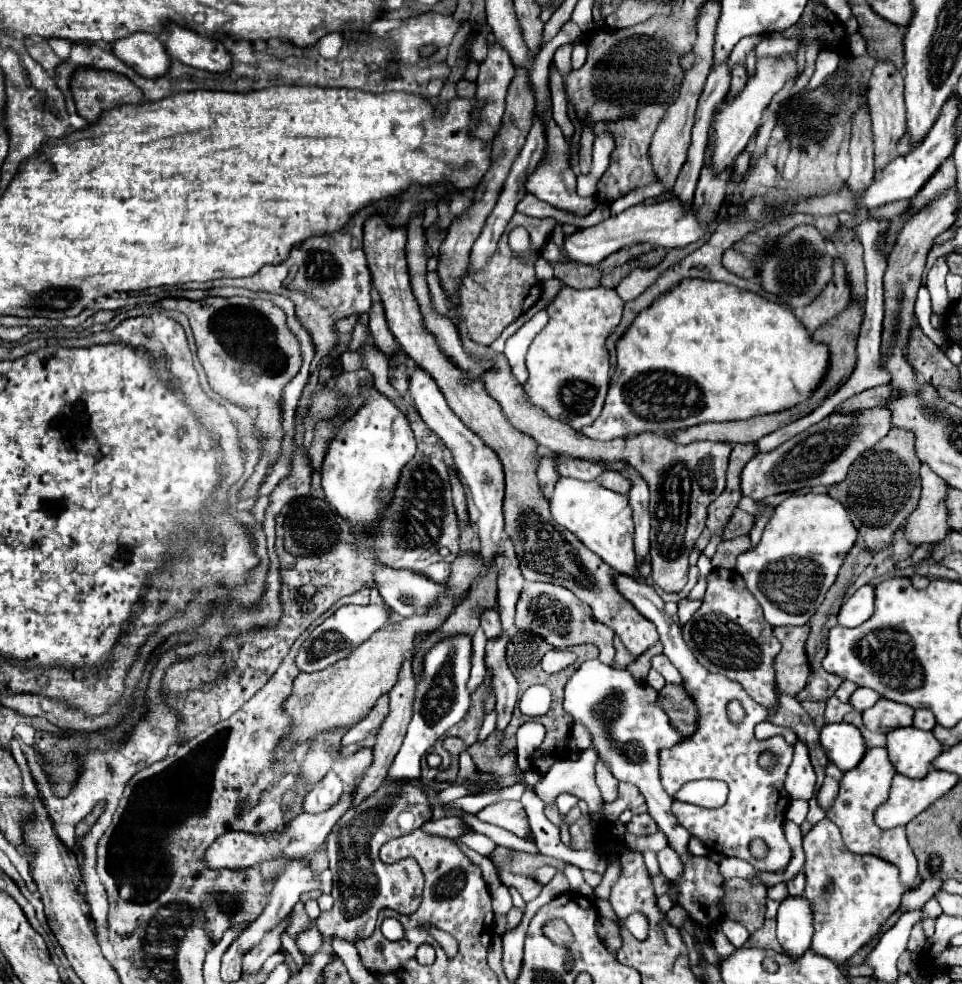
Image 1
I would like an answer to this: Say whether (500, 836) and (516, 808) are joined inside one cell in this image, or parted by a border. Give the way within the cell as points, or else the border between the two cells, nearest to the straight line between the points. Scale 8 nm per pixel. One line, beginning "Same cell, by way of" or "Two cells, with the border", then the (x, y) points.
Two cells, with the border (476, 815), (478, 820), (482, 822), (499, 826), (522, 839), (526, 839)

